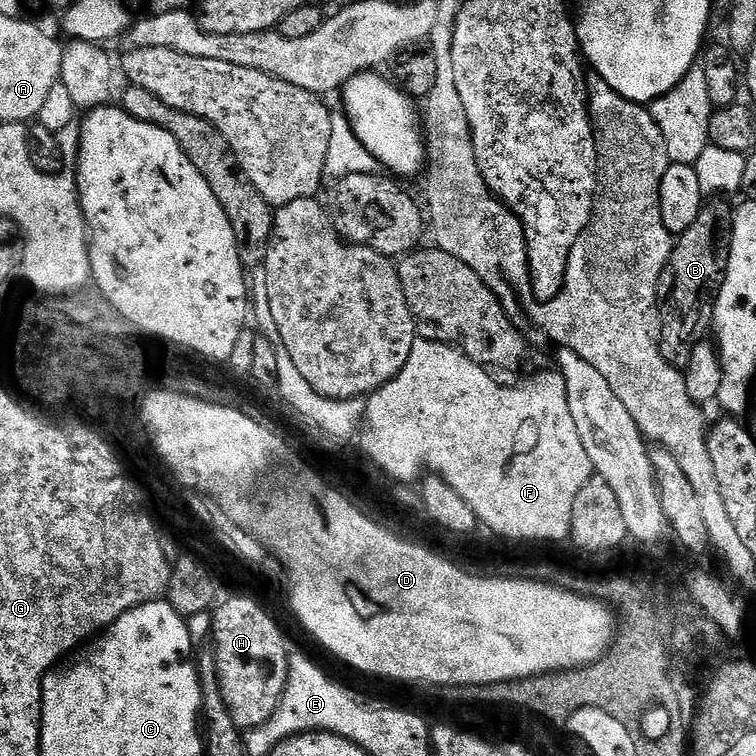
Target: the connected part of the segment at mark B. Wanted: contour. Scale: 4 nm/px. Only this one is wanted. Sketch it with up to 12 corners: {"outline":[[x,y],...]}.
{"outline":[[704,203],[656,291],[660,353],[685,369],[728,268],[733,205]]}

